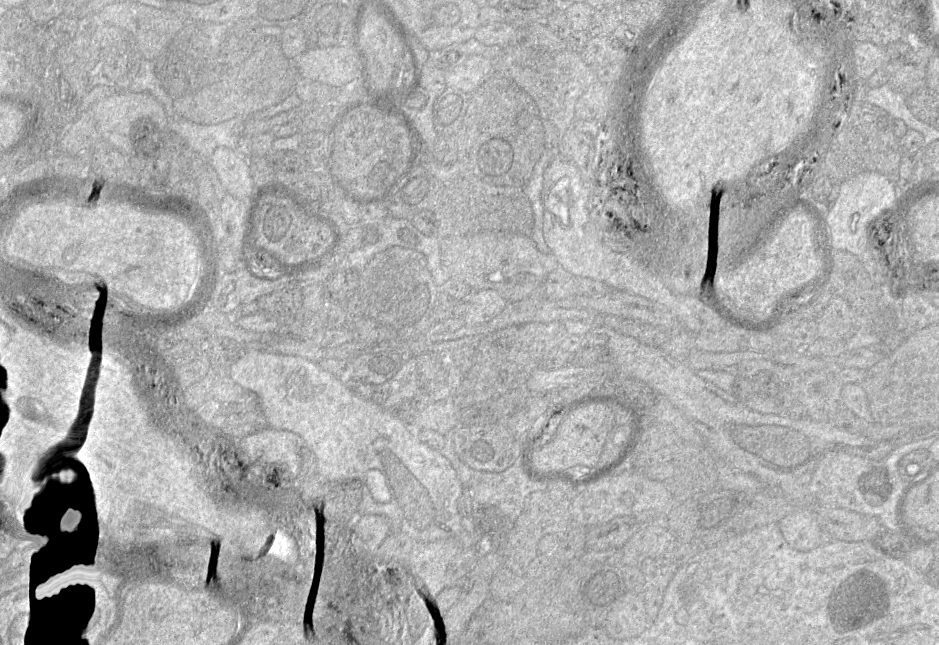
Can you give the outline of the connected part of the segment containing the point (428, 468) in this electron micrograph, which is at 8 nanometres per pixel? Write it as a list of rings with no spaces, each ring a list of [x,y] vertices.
[[[244,349],[241,356],[229,367],[227,375],[246,392],[252,392],[258,395],[263,404],[263,412],[269,427],[291,431],[304,440],[305,446],[311,450],[316,457],[317,474],[329,481],[357,482],[361,485],[362,500],[359,504],[359,516],[384,516],[390,523],[392,533],[405,533],[416,542],[432,542],[460,532],[462,517],[459,511],[459,501],[463,494],[464,487],[456,470],[441,451],[437,451],[421,442],[417,437],[417,432],[419,430],[413,430],[406,426],[397,417],[394,410],[384,409],[372,400],[365,400],[355,395],[338,377],[321,368],[319,362],[314,362],[294,355],[281,354],[265,349]]]

